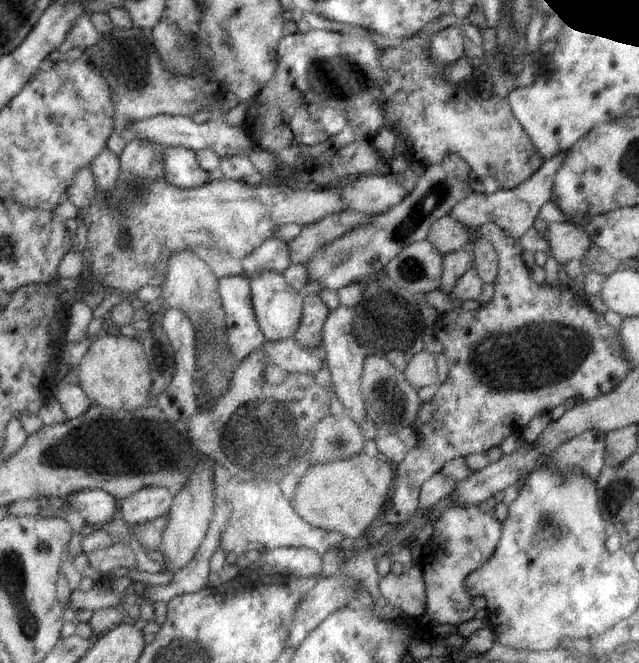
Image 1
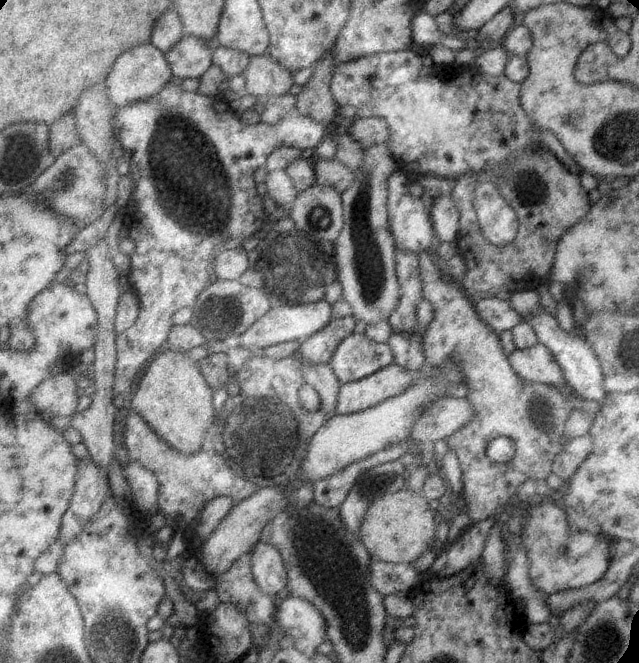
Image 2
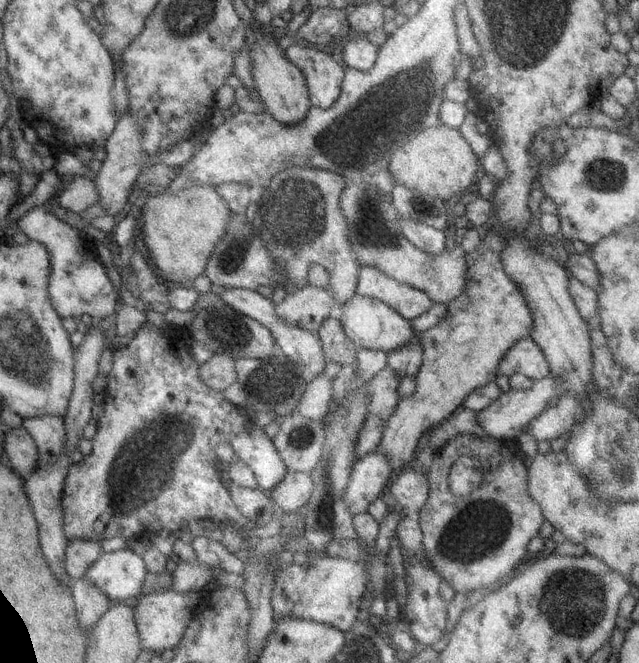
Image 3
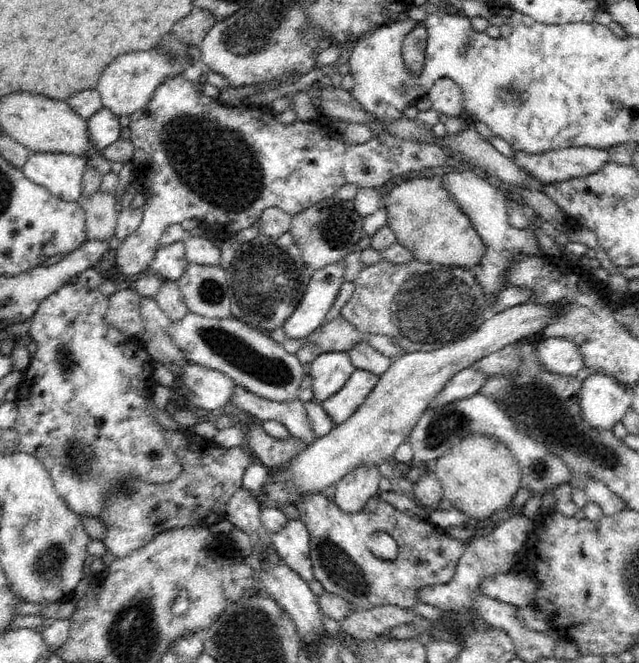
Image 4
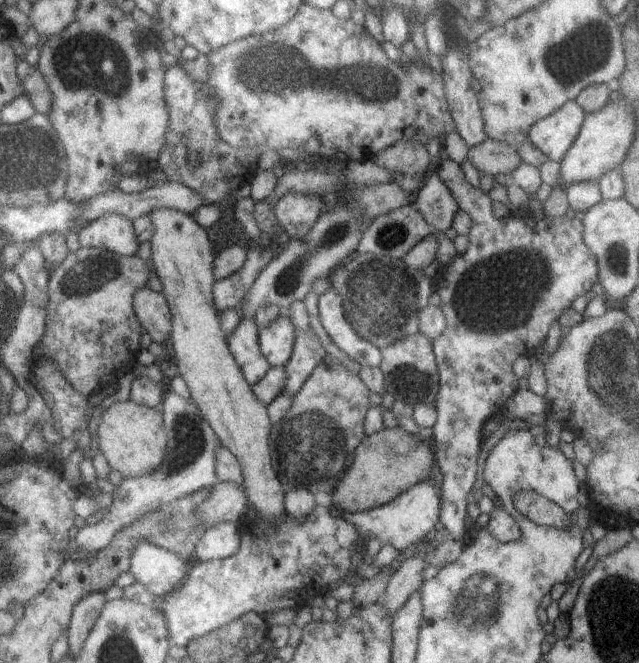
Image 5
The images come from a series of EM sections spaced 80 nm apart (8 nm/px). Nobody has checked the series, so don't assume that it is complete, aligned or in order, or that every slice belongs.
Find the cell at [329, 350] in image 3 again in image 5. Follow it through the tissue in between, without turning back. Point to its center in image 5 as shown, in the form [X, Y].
[309, 353]

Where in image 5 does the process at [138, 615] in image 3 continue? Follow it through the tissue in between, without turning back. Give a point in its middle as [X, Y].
[553, 136]

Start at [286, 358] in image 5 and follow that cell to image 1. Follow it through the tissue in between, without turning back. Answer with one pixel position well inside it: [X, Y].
[279, 309]

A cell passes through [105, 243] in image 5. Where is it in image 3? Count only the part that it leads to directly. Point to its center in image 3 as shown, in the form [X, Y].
[524, 356]

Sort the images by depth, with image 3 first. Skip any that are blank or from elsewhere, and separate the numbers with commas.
3, 1, 2, 4, 5

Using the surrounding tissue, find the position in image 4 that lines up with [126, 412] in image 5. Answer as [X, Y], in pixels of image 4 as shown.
[455, 498]

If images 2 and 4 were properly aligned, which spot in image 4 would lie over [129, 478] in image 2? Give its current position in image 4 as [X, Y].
[519, 201]

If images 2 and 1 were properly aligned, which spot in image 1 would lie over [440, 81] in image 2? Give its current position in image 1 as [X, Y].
[466, 95]

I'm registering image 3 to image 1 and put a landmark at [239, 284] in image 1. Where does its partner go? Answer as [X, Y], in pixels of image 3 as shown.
[411, 311]

